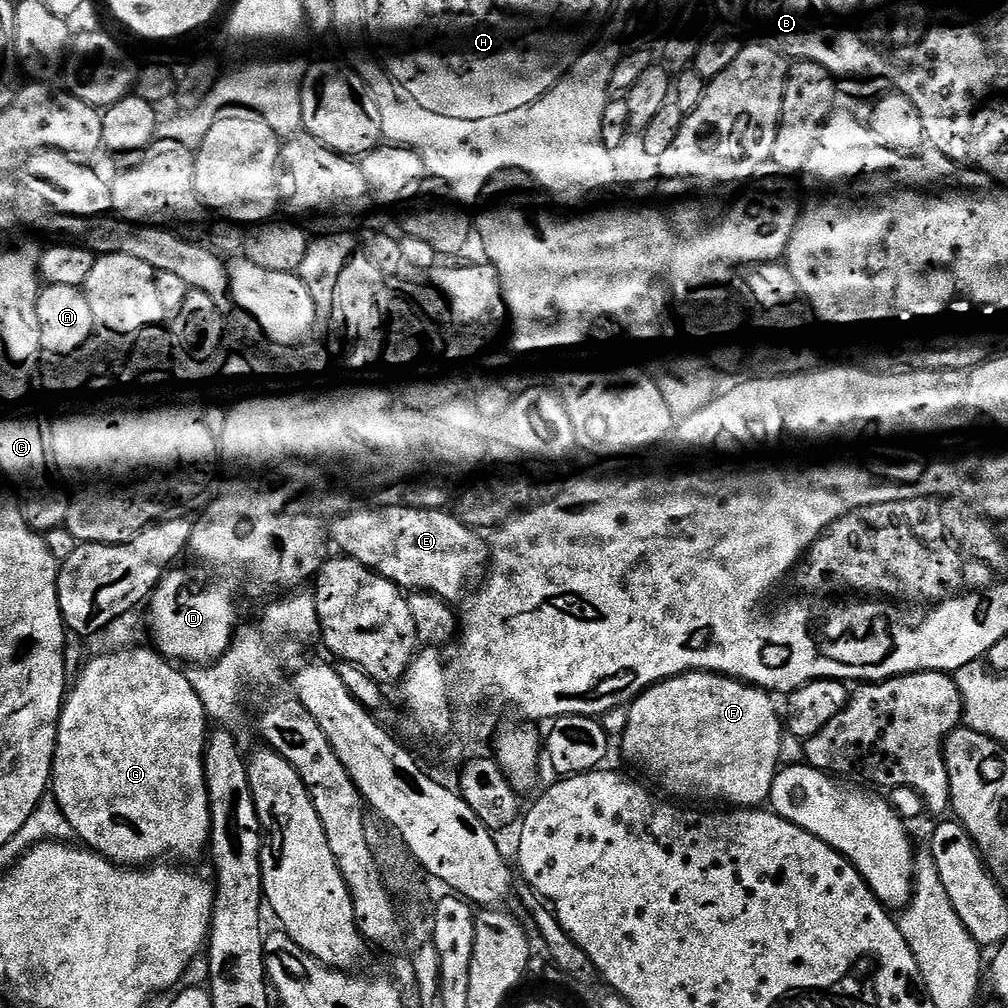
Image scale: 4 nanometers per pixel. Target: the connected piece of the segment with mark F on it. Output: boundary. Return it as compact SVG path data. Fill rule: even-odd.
M688 672L686 675L675 676L655 684L645 692L641 692L637 700L627 705L628 725L622 737L624 756L636 768L641 768L656 784L661 784L672 796L681 796L684 800L717 800L717 805L731 806L736 810L756 810L769 803L772 795L772 783L778 771L780 759L780 737L782 735L782 716L776 713L772 705L773 697L763 688L753 688L752 685L734 680L730 676L722 676L714 672Z

